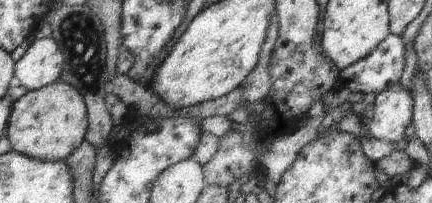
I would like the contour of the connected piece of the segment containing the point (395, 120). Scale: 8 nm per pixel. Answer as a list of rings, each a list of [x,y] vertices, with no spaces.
[[[399,83],[381,91],[375,98],[373,105],[369,108],[365,116],[365,133],[371,134],[374,138],[397,142],[406,138],[405,130],[412,122],[412,112],[414,111],[414,102],[412,94],[403,88]]]

